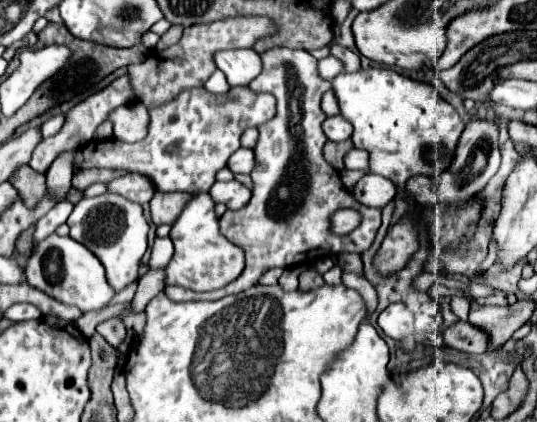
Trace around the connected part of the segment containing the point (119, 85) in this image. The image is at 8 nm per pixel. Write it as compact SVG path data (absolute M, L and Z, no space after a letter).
M122 76L122 78L114 80L112 84L108 84L104 90L100 90L100 92L88 96L84 102L76 104L76 106L66 114L66 122L64 122L62 130L60 130L56 136L46 138L46 140L42 140L42 142L36 146L36 150L34 150L34 154L32 154L32 160L30 160L30 166L32 166L36 172L42 172L42 174L44 174L44 172L50 168L50 164L54 162L54 158L56 158L58 154L62 154L62 152L66 152L66 150L72 150L72 148L78 148L78 146L84 146L86 142L90 142L92 136L94 136L94 130L98 128L100 122L106 120L106 116L108 116L110 110L114 110L114 108L118 108L118 106L122 106L122 104L130 104L132 100L134 100L134 88L130 86L130 76Z

